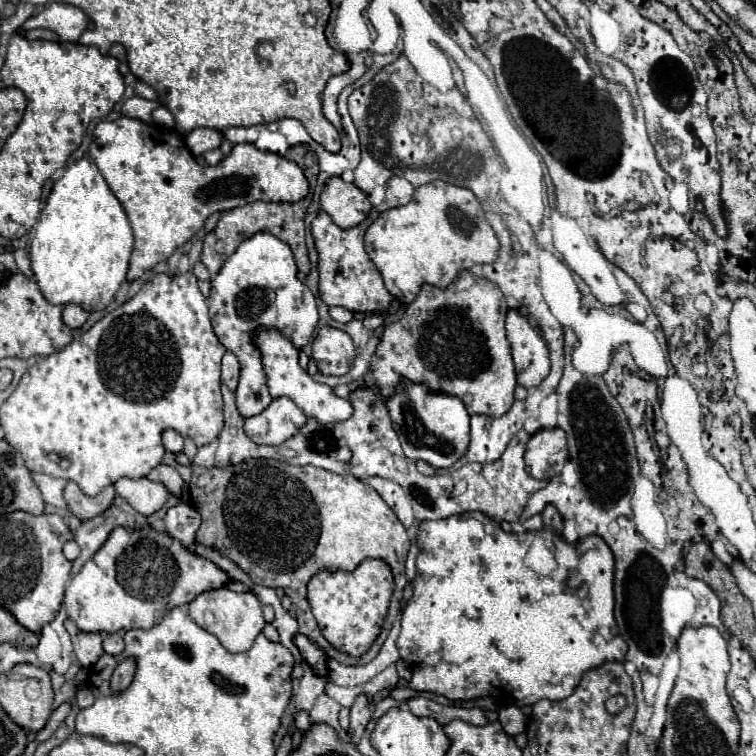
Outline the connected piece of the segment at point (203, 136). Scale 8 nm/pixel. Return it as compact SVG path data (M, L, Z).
M195 128L191 134L185 136L185 144L195 156L201 156L203 152L211 148L219 148L221 144L221 132L213 128Z

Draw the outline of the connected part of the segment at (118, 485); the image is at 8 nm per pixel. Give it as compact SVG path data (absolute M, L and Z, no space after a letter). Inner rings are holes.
M119 478L119 482L115 482L115 490L143 516L151 516L161 510L169 498L167 488L163 484L151 482L147 478Z

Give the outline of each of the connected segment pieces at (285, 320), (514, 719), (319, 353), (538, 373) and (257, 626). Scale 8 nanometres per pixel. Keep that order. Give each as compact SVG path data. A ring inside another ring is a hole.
M257 232L255 236L243 240L239 244L239 248L225 260L225 264L219 270L219 274L211 280L209 316L213 320L213 330L215 330L217 338L223 342L223 346L229 352L233 352L239 358L239 364L241 364L241 378L239 378L239 386L237 386L237 392L235 392L235 400L237 400L237 408L239 408L241 416L251 418L251 416L261 414L271 404L273 398L269 394L269 388L263 388L263 362L261 362L259 348L253 344L255 330L259 330L259 328L277 330L295 348L301 350L311 340L311 334L313 334L313 330L317 326L315 296L297 278L297 266L295 266L291 248L285 242L281 242L279 238L275 238L273 234L269 234L269 232Z
M507 706L499 710L499 722L507 730L507 734L517 736L525 730L525 714L519 706Z
M323 326L313 340L313 358L321 374L343 376L355 362L355 344L347 332Z
M509 310L507 340L511 344L517 382L525 388L539 386L539 382L549 374L551 364L547 344L543 342L537 326L533 326L519 310Z
M227 588L207 590L199 594L189 604L189 616L207 632L215 634L225 650L229 652L247 652L257 638L257 634L263 630L265 620L261 614L261 602L251 592L233 592Z

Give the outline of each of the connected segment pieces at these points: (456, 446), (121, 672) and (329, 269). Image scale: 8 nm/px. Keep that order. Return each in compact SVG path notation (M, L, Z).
M401 382L387 400L389 416L397 428L403 452L411 460L425 460L433 468L453 466L469 448L469 414L465 404L449 394L429 392L421 384Z
M125 658L113 672L111 676L110 687L113 694L123 692L131 682L133 682L133 674L135 674L135 660L133 658Z
M393 176L385 182L385 190L387 190L387 196L385 196L383 204L373 208L361 224L357 224L349 230L341 230L325 212L319 212L317 218L313 220L311 232L315 238L315 248L319 252L319 260L317 260L319 296L327 306L343 306L351 312L365 312L365 314L373 314L373 312L389 308L389 302L393 300L393 296L387 292L381 274L377 272L375 264L367 256L367 252L363 248L363 236L365 236L369 224L377 218L377 214L381 214L393 206L407 204L411 200L415 188L405 178Z

